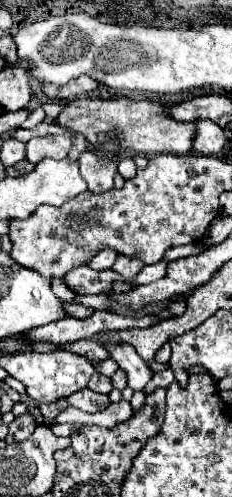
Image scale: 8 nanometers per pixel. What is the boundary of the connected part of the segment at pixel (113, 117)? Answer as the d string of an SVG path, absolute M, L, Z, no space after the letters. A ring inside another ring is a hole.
M79 98L65 104L63 112L57 118L57 124L67 126L79 134L83 134L91 146L97 146L97 134L109 132L113 128L123 130L123 148L133 152L141 152L145 156L155 154L191 154L193 140L197 134L195 122L177 122L163 104L151 100L131 100L131 98L111 98L111 100L93 100Z

